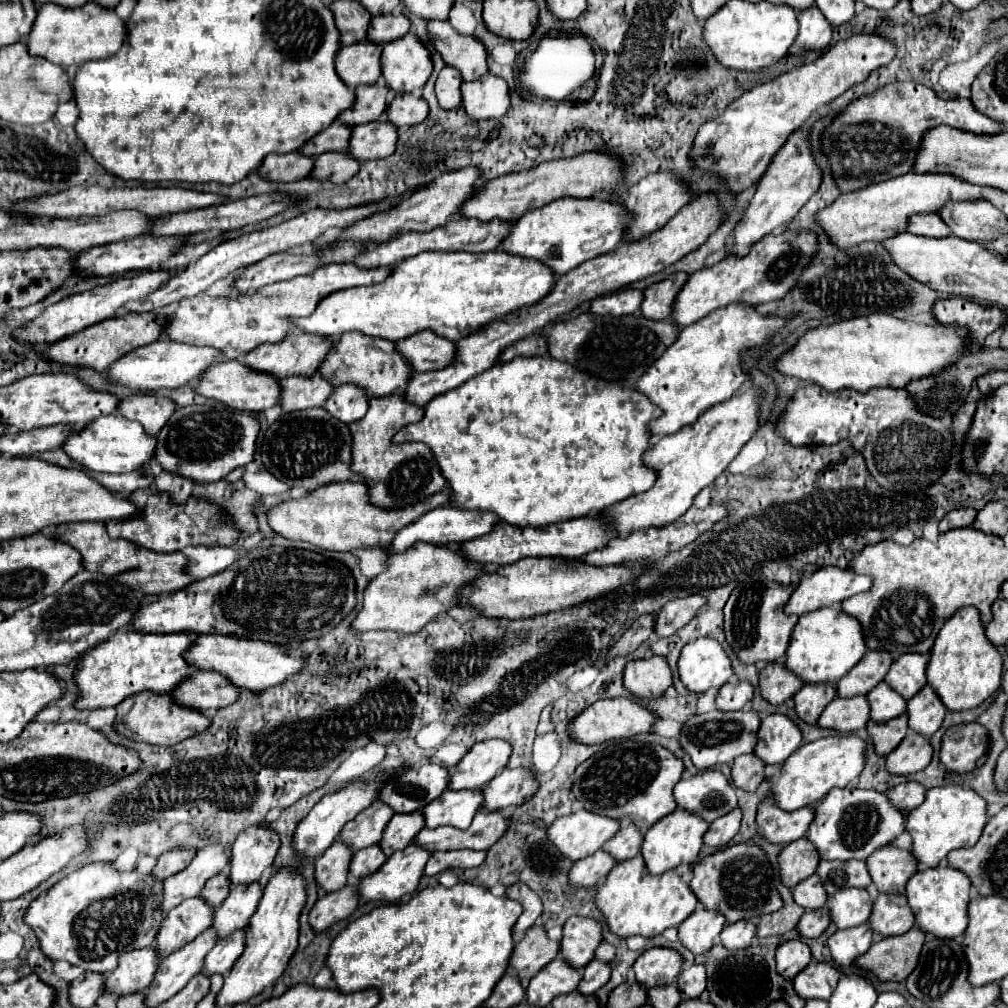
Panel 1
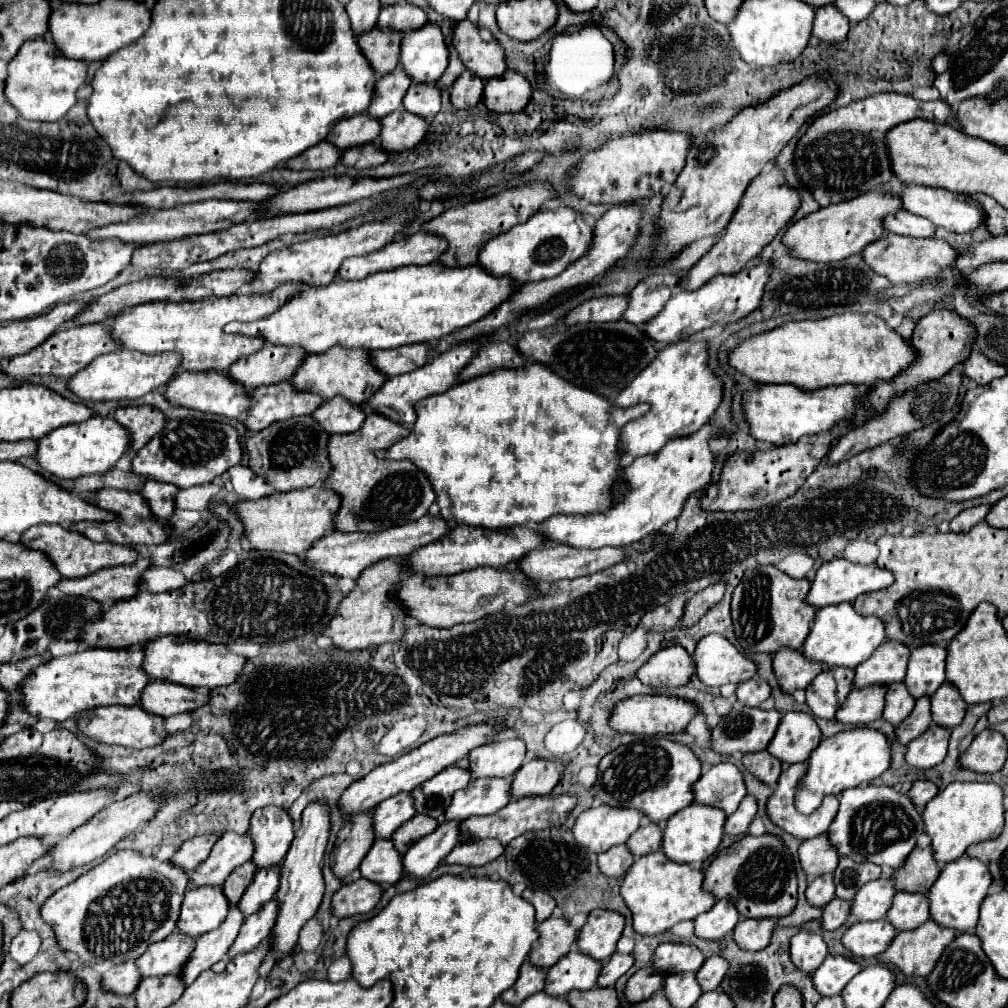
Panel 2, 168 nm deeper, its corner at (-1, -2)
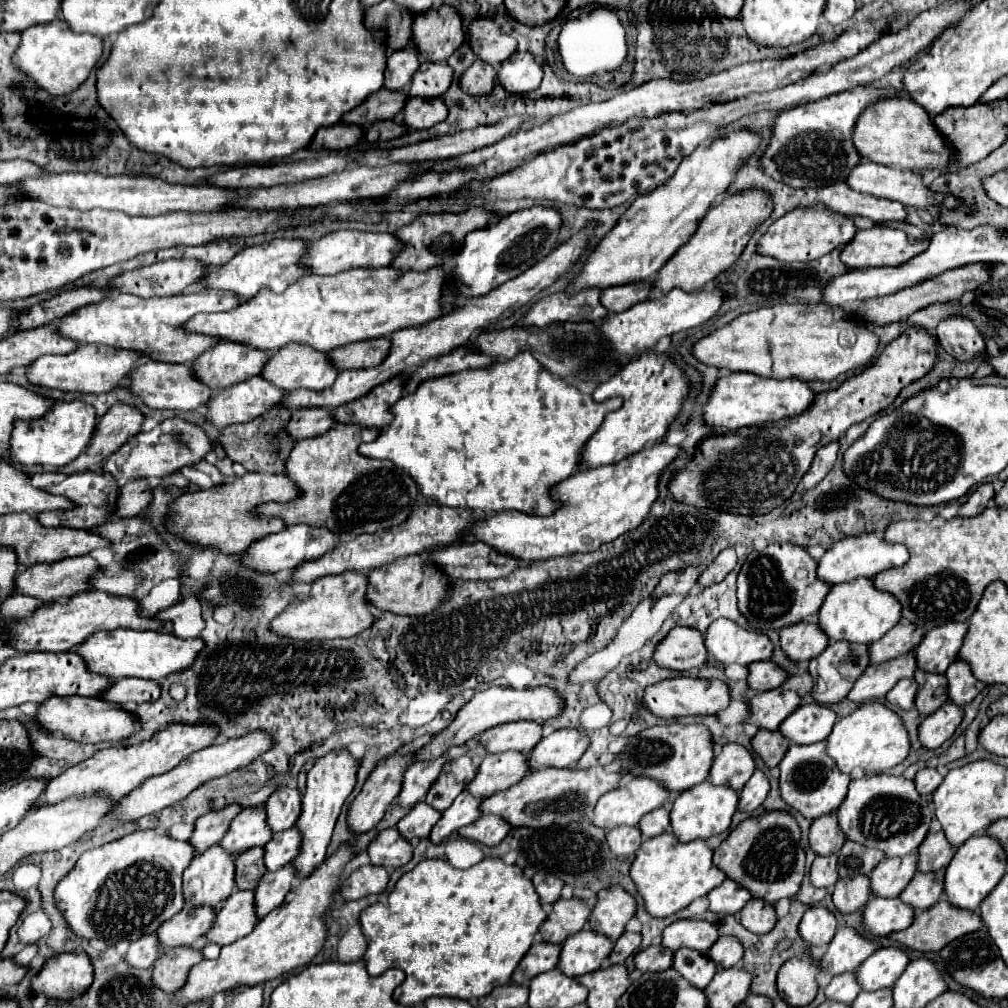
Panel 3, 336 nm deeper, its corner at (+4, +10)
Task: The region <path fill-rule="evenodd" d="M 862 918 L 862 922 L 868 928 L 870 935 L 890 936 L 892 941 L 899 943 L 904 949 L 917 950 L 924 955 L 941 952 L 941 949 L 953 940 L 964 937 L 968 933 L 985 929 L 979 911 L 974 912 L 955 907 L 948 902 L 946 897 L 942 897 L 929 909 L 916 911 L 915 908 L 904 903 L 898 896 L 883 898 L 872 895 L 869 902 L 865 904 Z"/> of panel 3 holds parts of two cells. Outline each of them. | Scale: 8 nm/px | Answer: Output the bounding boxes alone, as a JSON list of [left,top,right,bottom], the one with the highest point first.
[[862,895,916,936],[890,897,984,955]]

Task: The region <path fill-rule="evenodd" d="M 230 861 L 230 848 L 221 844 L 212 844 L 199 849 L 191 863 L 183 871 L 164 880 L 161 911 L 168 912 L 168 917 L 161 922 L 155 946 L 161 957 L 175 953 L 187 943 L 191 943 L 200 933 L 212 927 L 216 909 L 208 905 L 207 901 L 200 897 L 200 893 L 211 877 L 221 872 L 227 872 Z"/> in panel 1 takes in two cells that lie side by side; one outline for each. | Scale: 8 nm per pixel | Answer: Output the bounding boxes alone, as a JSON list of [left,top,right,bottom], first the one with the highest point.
[[161,844,230,911],[156,896,215,957]]

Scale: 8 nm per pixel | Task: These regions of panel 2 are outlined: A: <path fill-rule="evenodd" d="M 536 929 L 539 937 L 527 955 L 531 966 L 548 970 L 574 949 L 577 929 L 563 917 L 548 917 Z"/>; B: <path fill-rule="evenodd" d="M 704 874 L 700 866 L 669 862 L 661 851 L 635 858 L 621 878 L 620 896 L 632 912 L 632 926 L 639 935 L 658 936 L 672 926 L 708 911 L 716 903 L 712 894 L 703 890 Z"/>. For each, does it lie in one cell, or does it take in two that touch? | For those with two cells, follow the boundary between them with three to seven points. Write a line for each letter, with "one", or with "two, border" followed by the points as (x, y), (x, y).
A: one
B: one

